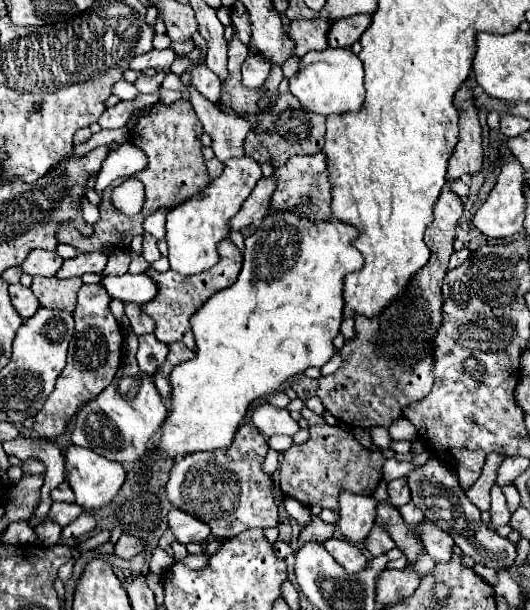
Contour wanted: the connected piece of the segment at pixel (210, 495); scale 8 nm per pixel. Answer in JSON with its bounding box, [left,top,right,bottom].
[166,424,278,538]

